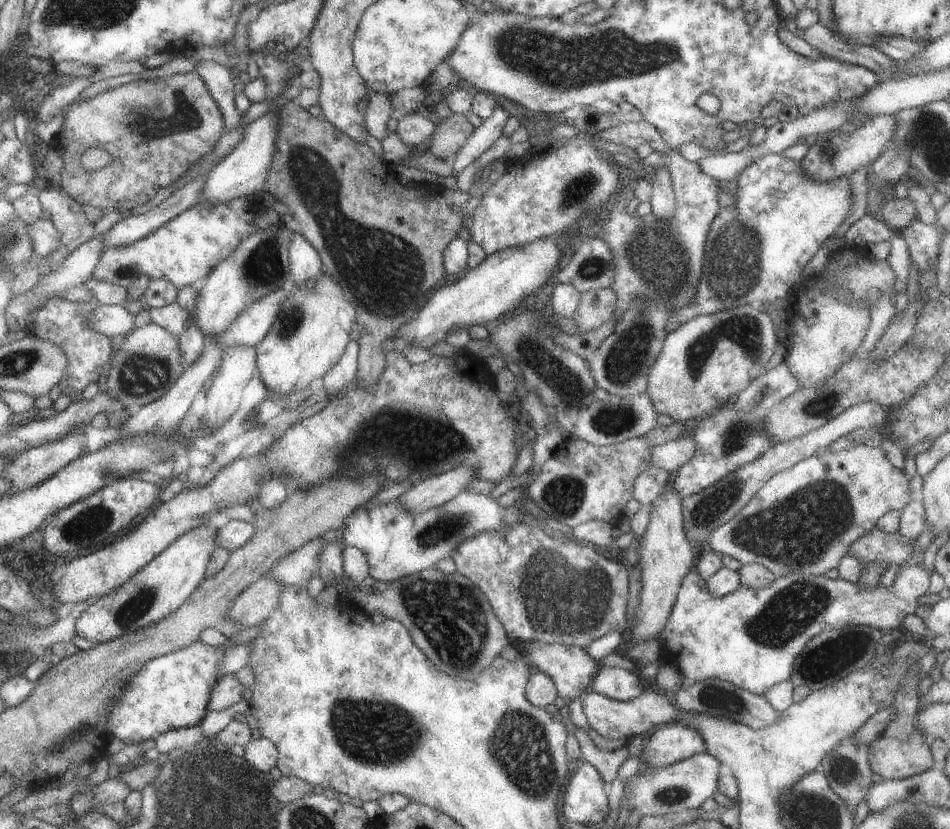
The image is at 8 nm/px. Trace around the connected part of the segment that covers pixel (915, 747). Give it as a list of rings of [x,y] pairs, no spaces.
[[[913,730],[905,740],[875,738],[867,752],[867,764],[871,774],[883,780],[905,780],[925,770],[933,770],[933,758],[929,742],[919,730]]]

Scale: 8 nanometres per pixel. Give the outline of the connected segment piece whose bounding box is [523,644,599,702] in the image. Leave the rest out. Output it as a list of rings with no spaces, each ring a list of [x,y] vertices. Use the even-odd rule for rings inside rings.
[[[537,644],[523,658],[531,670],[541,670],[555,686],[555,694],[563,700],[577,700],[581,692],[589,690],[589,680],[599,668],[581,648],[565,644]]]

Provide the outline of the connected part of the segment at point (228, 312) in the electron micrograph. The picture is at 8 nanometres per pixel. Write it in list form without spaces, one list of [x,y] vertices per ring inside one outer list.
[[[283,222],[269,224],[265,230],[253,230],[211,270],[205,286],[199,292],[199,302],[193,314],[187,316],[181,308],[169,304],[165,308],[149,308],[149,322],[165,328],[165,332],[179,338],[179,334],[183,332],[183,328],[187,328],[187,322],[191,320],[203,334],[203,340],[211,342],[213,336],[223,332],[231,324],[231,320],[235,320],[235,314],[243,306],[259,300],[263,294],[277,292],[291,282],[293,276],[289,270],[289,242],[293,234],[295,232],[291,232]]]

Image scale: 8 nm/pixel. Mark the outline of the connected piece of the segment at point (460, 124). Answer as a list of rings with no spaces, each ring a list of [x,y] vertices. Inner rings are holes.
[[[451,114],[449,118],[445,118],[443,122],[437,124],[435,132],[433,132],[433,140],[427,148],[429,150],[441,150],[439,160],[443,162],[451,162],[457,154],[457,150],[467,142],[467,138],[473,134],[473,126],[467,122],[465,116],[461,114]]]

